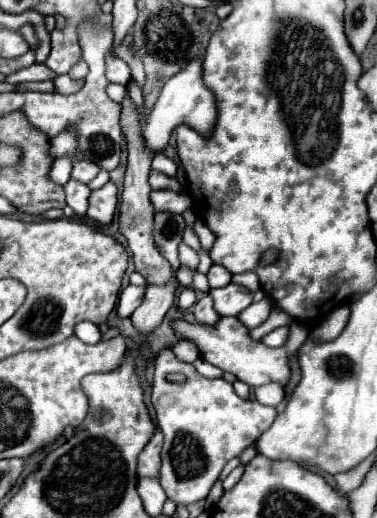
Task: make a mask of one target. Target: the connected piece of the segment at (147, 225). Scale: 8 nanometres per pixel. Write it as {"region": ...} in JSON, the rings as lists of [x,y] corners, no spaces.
{"region":[[[126,94],[126,98],[120,102],[120,106],[122,106],[120,126],[122,126],[122,136],[124,136],[126,148],[128,148],[128,168],[126,168],[124,190],[122,190],[122,204],[120,204],[120,218],[118,218],[120,232],[128,240],[136,272],[142,274],[148,284],[164,286],[164,284],[168,284],[174,278],[174,270],[172,270],[170,262],[166,262],[166,258],[160,256],[160,252],[154,246],[154,238],[152,238],[154,214],[152,214],[152,206],[150,206],[150,198],[148,198],[150,196],[148,174],[150,174],[150,166],[152,166],[152,150],[142,140],[142,126],[138,124],[136,106],[134,106],[130,94]]]}

